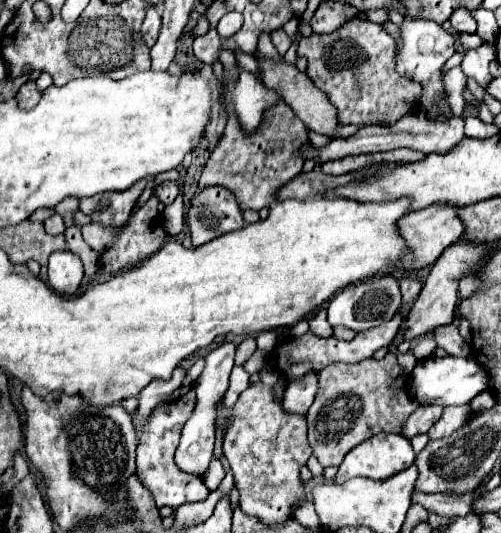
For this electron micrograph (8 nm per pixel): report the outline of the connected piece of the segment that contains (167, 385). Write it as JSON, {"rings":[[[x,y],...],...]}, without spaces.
{"rings":[[[176,367],[176,369],[172,371],[172,377],[170,377],[168,381],[156,379],[156,381],[152,381],[146,389],[142,389],[142,393],[140,393],[140,405],[138,405],[136,421],[134,421],[136,433],[140,433],[140,429],[144,427],[144,421],[146,421],[146,417],[148,417],[148,413],[152,413],[152,409],[154,409],[160,401],[164,401],[172,391],[176,391],[176,389],[182,385],[184,375],[186,375],[186,371],[184,371],[182,367]]]}

